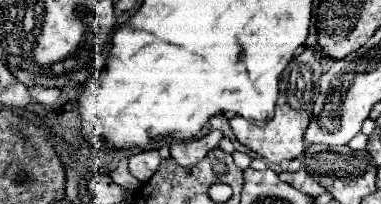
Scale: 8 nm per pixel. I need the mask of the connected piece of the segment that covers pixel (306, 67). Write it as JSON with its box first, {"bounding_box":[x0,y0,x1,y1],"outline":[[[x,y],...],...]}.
{"bounding_box":[229,50,323,164],"outline":[[[305,50],[299,56],[295,56],[287,64],[285,72],[281,74],[281,94],[279,94],[279,100],[277,100],[277,106],[275,106],[273,120],[269,120],[265,126],[255,126],[241,116],[231,118],[229,124],[231,124],[237,140],[243,146],[247,146],[251,152],[265,158],[267,162],[277,162],[279,164],[283,160],[297,158],[305,150],[303,134],[305,134],[305,128],[309,126],[309,120],[311,120],[313,100],[317,96],[317,84],[319,84],[321,74],[323,74],[321,60],[311,50]]]}

